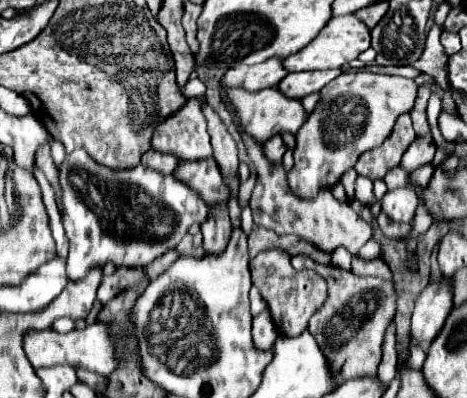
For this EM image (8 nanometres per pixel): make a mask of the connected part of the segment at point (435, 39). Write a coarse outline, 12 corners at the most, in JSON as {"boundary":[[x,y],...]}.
{"boundary":[[434,24],[424,56],[410,66],[428,72],[440,88],[448,88],[446,54],[440,44],[442,26]]}

